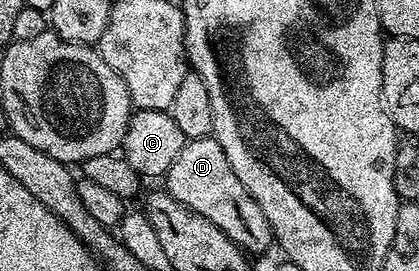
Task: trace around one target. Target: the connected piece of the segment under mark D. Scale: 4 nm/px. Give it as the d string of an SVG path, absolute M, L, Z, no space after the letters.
M202 136L200 140L187 140L184 143L181 154L177 154L173 166L169 166L165 183L167 183L166 191L170 192L173 198L177 198L177 202L189 206L189 210L197 210L201 218L209 218L209 222L213 222L217 230L221 230L233 243L240 245L244 252L254 254L265 251L269 246L272 247L271 227L265 214L261 214L261 206L257 206L249 190L241 186L241 178L233 174L233 166L229 166L229 158L225 158L225 150L221 150L221 146L211 136Z

